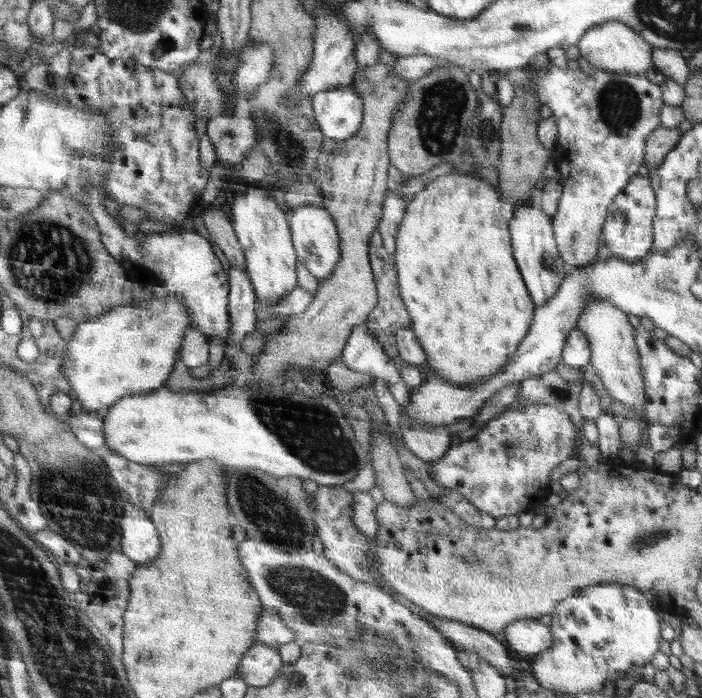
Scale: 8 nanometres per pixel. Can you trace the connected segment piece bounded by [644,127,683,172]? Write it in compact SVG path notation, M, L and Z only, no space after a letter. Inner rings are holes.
M659 127L650 134L644 163L650 172L657 170L665 162L666 156L681 142L682 133L678 128Z

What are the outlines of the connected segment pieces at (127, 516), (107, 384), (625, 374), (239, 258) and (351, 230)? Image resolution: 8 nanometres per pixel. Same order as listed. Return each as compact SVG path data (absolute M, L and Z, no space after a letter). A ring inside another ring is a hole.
M126 504L121 518L121 547L124 556L136 564L150 564L160 558L161 539L155 519L140 507Z
M169 294L164 300L152 297L144 305L122 305L96 319L79 323L68 341L61 367L61 373L72 385L72 397L80 400L82 410L99 414L123 396L145 393L164 386L178 359L176 354L188 329L192 329L189 314L177 294Z
M591 296L591 300L587 300L587 307L583 310L583 314L577 319L577 327L587 336L591 348L592 356L590 356L590 364L596 369L598 376L603 382L604 390L616 400L620 400L624 406L634 408L634 410L645 418L646 388L644 376L641 372L641 356L640 350L637 348L636 336L634 336L634 328L628 324L626 314L620 308L616 308L611 302L599 296Z
M203 207L202 211L204 225L211 234L209 239L213 240L214 244L223 250L232 266L245 270L245 254L228 214L222 209L208 207Z
M381 48L374 66L357 69L353 84L365 104L364 122L352 139L326 139L326 148L322 148L322 156L318 156L318 174L324 182L320 188L324 200L328 200L324 206L328 212L334 212L334 220L338 220L337 232L342 232L342 264L338 264L338 272L334 272L330 280L319 282L312 302L304 312L286 317L284 328L267 336L262 353L254 360L253 374L261 384L284 384L290 366L296 366L301 373L306 368L326 370L341 359L353 328L367 322L366 316L376 306L377 284L370 272L368 240L378 230L385 210L390 168L386 150L389 134L386 132L392 130L394 114L400 110L411 83L391 72L400 57Z

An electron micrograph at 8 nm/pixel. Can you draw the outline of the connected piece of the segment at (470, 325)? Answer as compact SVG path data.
M456 166L454 170L447 176L438 176L429 181L429 183L422 189L414 198L408 203L402 223L398 227L396 233L396 250L394 254L394 261L398 271L398 284L400 285L401 296L405 299L406 308L409 315L412 317L411 329L417 336L421 347L424 349L426 355L426 368L430 368L430 374L436 374L452 384L459 384L459 386L474 384L486 380L489 376L496 376L501 374L506 363L517 351L523 339L529 334L532 316L535 315L534 304L532 304L531 294L528 294L529 289L524 286L524 277L520 276L520 271L517 262L514 262L512 256L512 248L510 248L510 234L508 234L508 220L502 216L503 202L500 202L500 196L496 194L494 186L476 179L463 167Z

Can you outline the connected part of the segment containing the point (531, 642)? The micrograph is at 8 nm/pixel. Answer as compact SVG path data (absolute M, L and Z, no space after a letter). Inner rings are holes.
M521 619L506 627L506 635L502 638L512 656L519 660L532 660L533 657L544 652L554 643L554 634L548 626L544 626L537 619Z

